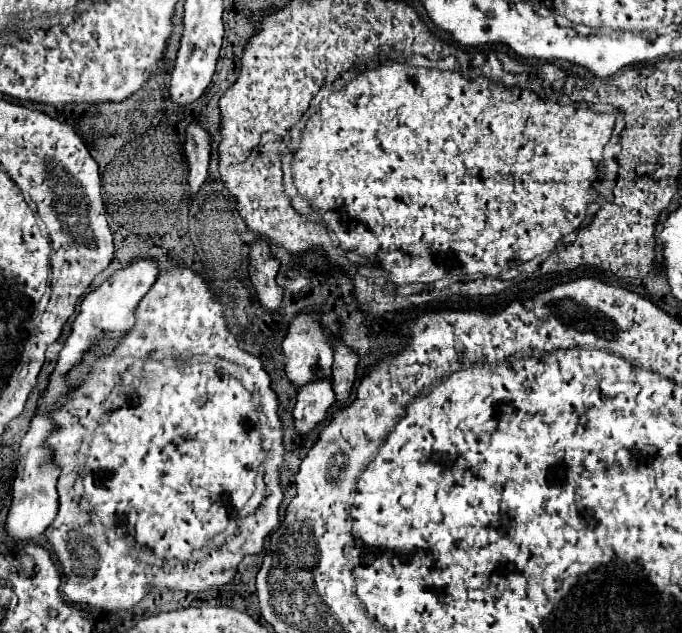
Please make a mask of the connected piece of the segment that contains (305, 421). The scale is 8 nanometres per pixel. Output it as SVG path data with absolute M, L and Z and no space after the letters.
M320 377L320 381L314 379L302 385L294 407L296 429L300 433L308 433L326 417L326 411L330 405L334 405L334 401L336 395L332 389L332 377Z

